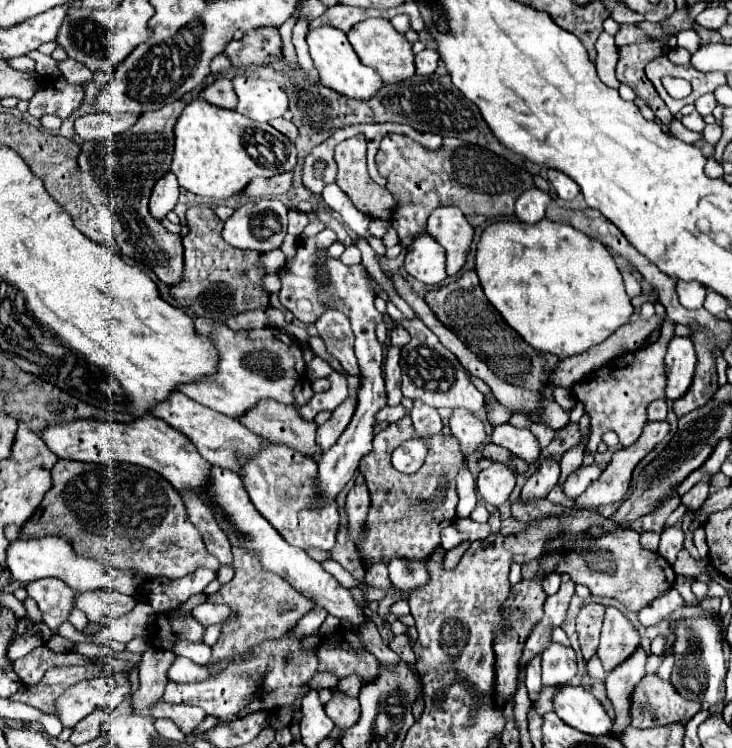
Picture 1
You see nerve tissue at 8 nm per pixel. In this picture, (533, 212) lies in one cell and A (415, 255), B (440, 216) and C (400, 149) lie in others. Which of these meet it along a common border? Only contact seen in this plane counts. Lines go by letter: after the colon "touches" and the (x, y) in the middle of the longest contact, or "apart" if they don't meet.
A: apart
B: apart
C: touches (521, 195)

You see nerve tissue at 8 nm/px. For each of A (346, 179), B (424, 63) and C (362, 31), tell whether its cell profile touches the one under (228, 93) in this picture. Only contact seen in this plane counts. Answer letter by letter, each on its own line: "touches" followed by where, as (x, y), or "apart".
A: apart
B: apart
C: apart

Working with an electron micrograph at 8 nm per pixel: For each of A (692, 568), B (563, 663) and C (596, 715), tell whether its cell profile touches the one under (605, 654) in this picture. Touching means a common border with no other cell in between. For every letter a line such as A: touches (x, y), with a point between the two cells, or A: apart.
A: apart
B: apart
C: apart

